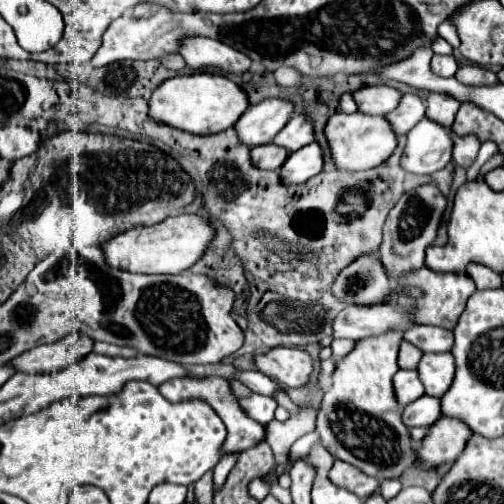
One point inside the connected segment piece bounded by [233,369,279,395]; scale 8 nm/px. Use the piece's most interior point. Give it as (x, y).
(258, 383)

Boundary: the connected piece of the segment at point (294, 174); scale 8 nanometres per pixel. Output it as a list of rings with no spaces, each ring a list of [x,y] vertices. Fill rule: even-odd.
[[[309,143],[301,147],[301,151],[289,153],[289,157],[279,169],[279,177],[287,185],[301,185],[309,181],[313,175],[317,175],[321,171],[321,165],[321,147],[317,143]]]

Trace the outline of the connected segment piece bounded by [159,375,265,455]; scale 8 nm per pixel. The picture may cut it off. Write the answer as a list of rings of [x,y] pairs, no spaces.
[[[195,375],[193,377],[179,377],[173,381],[165,381],[165,385],[159,387],[159,393],[173,403],[185,401],[189,397],[205,399],[217,411],[217,415],[223,419],[223,423],[227,427],[227,439],[221,449],[223,455],[225,453],[243,453],[245,449],[251,449],[253,445],[259,445],[261,441],[265,441],[265,427],[261,427],[253,419],[249,419],[249,415],[241,409],[239,399],[235,397],[235,393],[231,389],[231,383],[223,377],[195,377]]]

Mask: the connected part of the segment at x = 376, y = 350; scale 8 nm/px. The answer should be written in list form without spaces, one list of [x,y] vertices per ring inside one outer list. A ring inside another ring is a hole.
[[[391,329],[381,337],[367,337],[355,343],[353,351],[341,357],[333,371],[333,385],[323,395],[317,413],[317,433],[321,445],[337,459],[359,467],[375,479],[399,477],[413,465],[409,431],[401,421],[403,409],[395,401],[393,375],[397,373],[397,351],[403,333]]]

